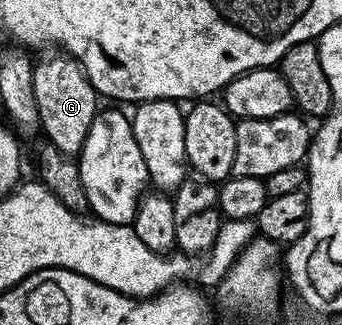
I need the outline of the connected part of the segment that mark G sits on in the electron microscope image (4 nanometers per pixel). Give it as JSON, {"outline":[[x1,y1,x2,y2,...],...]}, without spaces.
{"outline":[[52,51,44,56,48,55,41,61,37,60,32,71,40,129,48,136,45,137,47,144,58,147,58,151,63,153,78,155,86,143,86,135,90,135,90,127,98,112,98,94,79,61,63,51]]}

